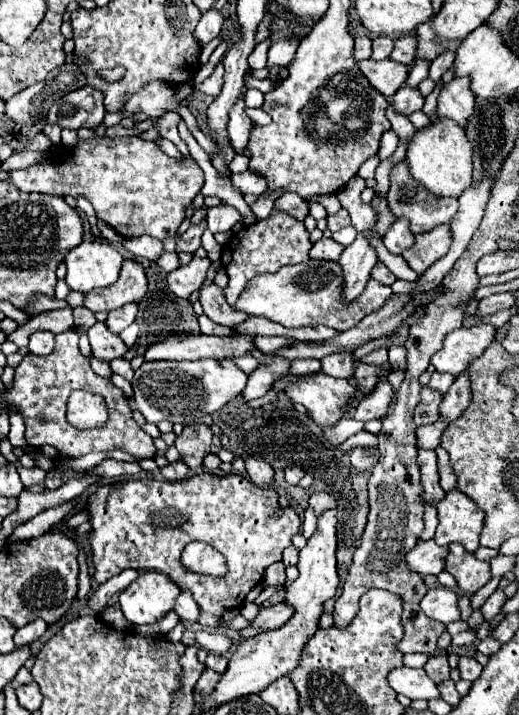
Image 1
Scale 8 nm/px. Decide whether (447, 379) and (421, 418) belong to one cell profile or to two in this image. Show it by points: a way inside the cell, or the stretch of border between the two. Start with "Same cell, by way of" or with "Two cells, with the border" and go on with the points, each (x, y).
Two cells, with the border (427, 386), (429, 386), (431, 390), (440, 392), (444, 397)

